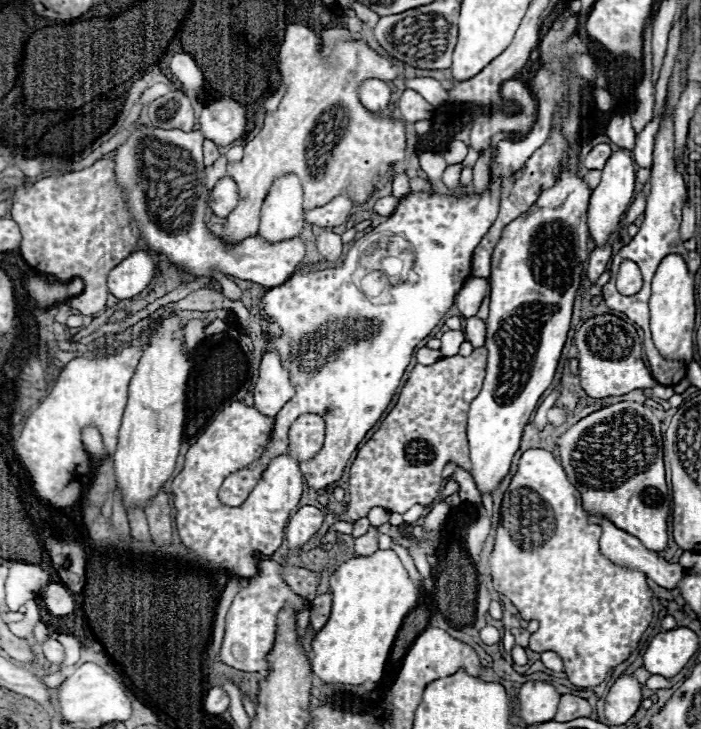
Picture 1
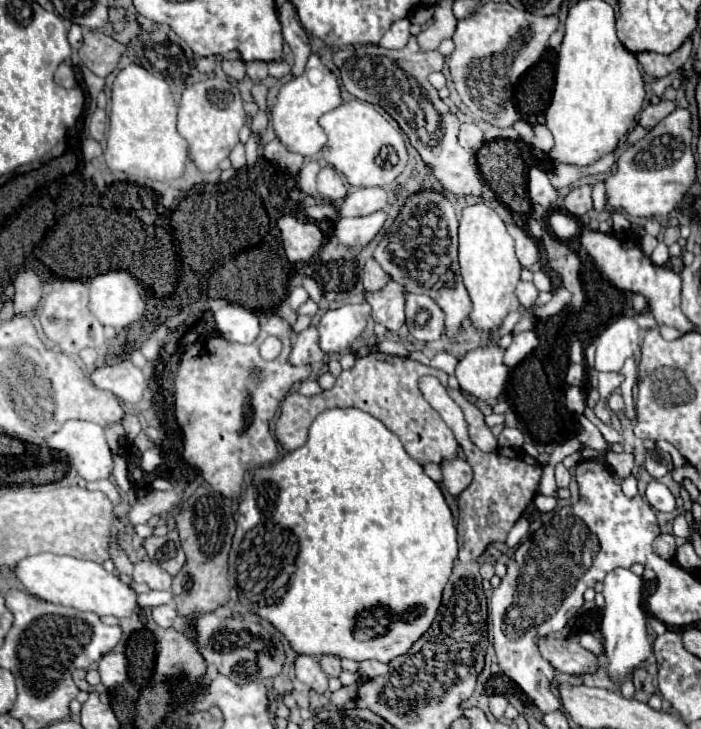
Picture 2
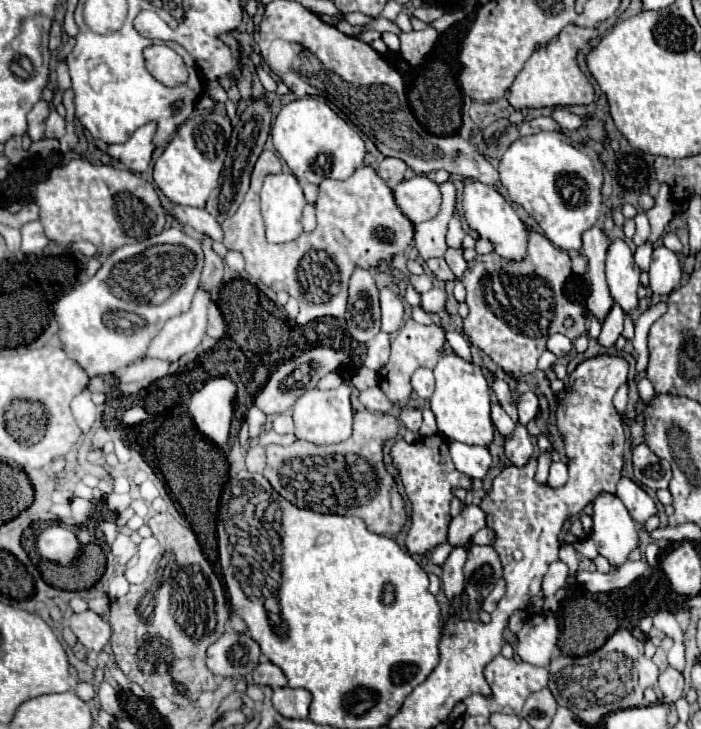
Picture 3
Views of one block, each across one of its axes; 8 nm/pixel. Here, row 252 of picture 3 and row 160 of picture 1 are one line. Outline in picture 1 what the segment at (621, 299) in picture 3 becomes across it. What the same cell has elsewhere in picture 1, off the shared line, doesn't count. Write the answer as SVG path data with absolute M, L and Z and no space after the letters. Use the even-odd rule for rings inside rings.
M620 148L616 152L612 152L612 156L606 160L606 166L602 168L602 180L600 180L598 188L592 190L590 206L588 206L588 226L590 226L590 234L596 244L604 244L608 240L608 236L616 230L616 226L622 220L628 206L632 204L634 178L636 178L636 170L634 170L634 162L630 158L630 150Z

